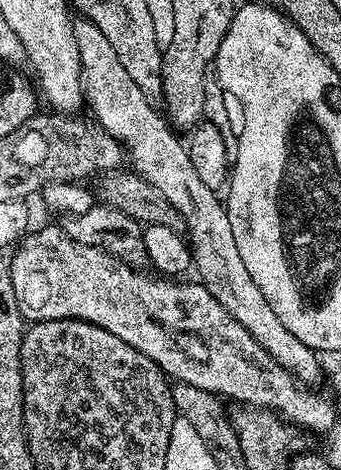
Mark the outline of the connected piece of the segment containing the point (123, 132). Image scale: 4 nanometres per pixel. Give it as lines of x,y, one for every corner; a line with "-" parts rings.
81,17
73,20
74,36
80,53
82,66
82,93
85,106
90,107
93,122
100,124
109,135
116,137
126,149
128,163
131,168
148,185
160,189
164,197
168,197
172,209
180,213
185,234
190,234
188,246
192,256
192,267
202,286
260,341
260,345
288,373
306,385
314,385
322,375
322,367
318,364
319,352
313,351
304,341
296,341
284,325
280,325
280,317
272,313
272,305
260,293
256,281
248,273
244,261
240,258
240,249
236,249
236,237
232,233
232,225
228,222
226,204
215,188
204,185
196,169
192,165
190,155
186,151
186,143
178,140
179,136
167,123
163,114
155,104
128,77
124,65
116,57
112,44
92,25
92,21

